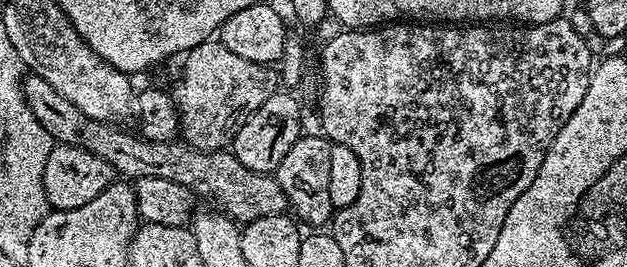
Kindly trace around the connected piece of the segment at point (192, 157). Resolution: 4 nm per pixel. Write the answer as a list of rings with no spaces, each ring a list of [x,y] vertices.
[[[29,73],[22,85],[32,115],[53,140],[97,154],[125,179],[158,176],[158,180],[174,180],[188,187],[193,195],[213,198],[220,205],[217,207],[237,224],[262,220],[262,216],[278,216],[289,209],[286,196],[272,174],[259,174],[246,168],[246,164],[239,162],[228,150],[195,150],[183,140],[152,142],[139,133],[127,134],[120,130],[124,128],[88,118],[36,74]]]

